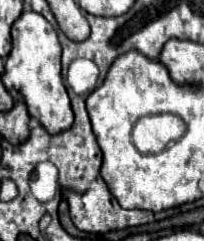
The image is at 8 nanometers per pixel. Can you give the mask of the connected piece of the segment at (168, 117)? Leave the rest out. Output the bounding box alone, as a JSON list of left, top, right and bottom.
[132,114,186,154]

